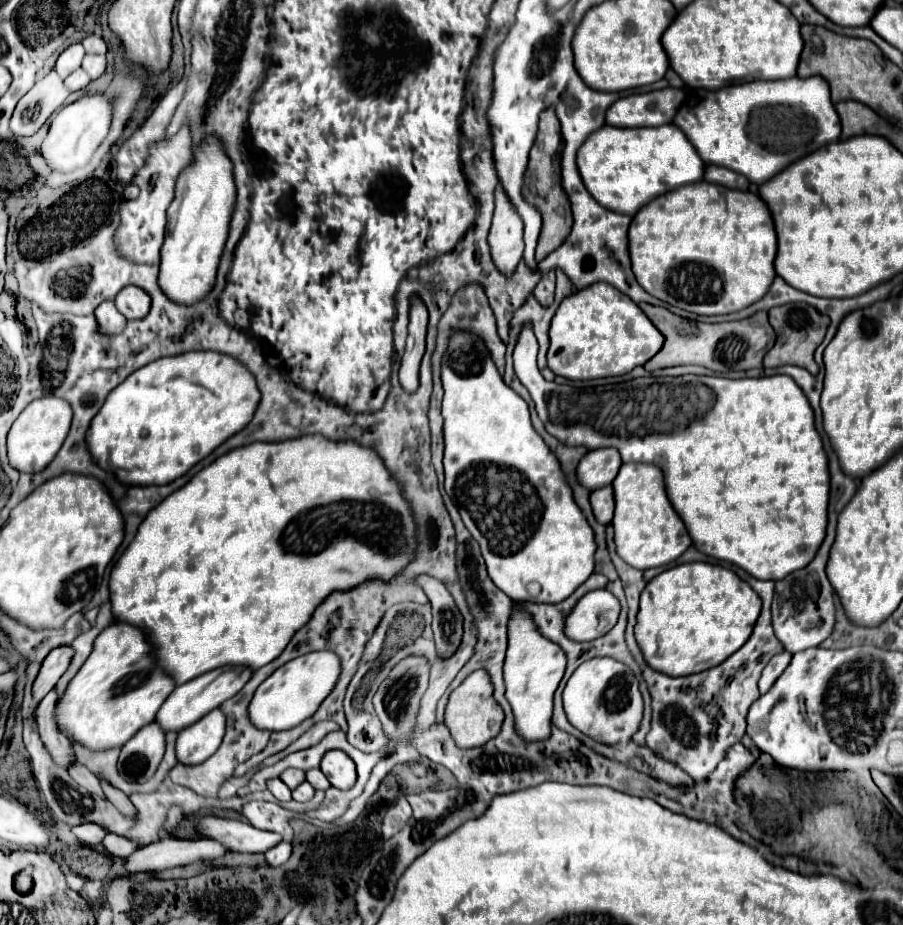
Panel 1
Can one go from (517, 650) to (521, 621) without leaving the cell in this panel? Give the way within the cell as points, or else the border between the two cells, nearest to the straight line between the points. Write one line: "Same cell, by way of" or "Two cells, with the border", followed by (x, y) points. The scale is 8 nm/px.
Same cell, by way of (521, 636)

